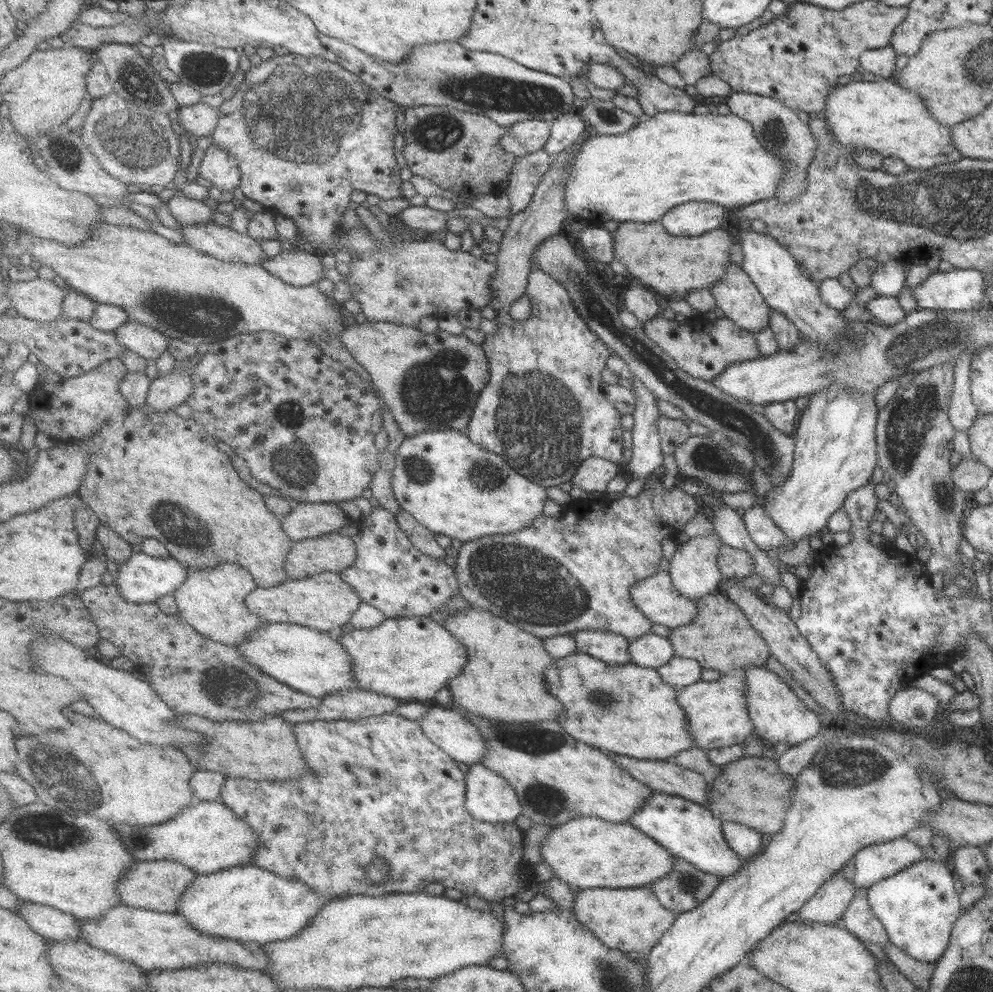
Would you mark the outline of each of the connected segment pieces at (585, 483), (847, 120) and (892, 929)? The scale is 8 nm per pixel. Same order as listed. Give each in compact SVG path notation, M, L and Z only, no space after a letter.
M589 457L583 461L571 483L587 492L603 492L607 482L617 474L617 463Z
M877 78L876 82L851 81L848 84L845 84L845 86L835 86L831 88L831 92L829 92L829 94L827 94L825 97L825 108L820 112L819 116L823 120L823 123L825 123L827 130L829 130L828 132L832 134L834 141L837 142L837 144L840 144L843 148L846 148L848 152L851 150L851 148L858 148L858 146L862 146L863 148L878 152L882 157L891 156L899 158L908 166L909 169L913 170L927 170L932 166L956 161L959 157L963 157L960 156L959 151L953 146L953 143L951 142L951 135L949 131L950 129L939 125L939 123L935 122L934 119L931 119L931 115L929 115L929 111L925 109L925 105L923 105L921 102L919 95L906 90L905 88L899 87L894 79Z
M936 857L933 859L922 858L920 861L899 869L899 872L874 882L870 887L866 887L862 894L866 897L871 912L875 914L883 925L888 941L893 946L897 946L907 956L915 960L933 963L938 960L941 953L946 949L947 943L950 941L953 923L961 916L959 912L959 897L953 887L954 881L955 876L947 862L937 860Z

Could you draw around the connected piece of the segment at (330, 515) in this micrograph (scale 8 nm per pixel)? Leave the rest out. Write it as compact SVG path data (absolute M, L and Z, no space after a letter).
M302 502L281 517L283 531L291 541L315 539L323 535L337 533L351 518L335 503Z

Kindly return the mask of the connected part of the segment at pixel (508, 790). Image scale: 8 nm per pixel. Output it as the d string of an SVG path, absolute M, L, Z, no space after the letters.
M482 762L471 765L466 773L467 781L467 810L475 818L497 823L515 822L523 812L521 799L518 797L518 791L514 786L501 774L489 770Z

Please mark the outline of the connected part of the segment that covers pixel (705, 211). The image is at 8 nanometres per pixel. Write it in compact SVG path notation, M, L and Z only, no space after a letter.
M684 202L668 210L659 222L671 236L696 237L720 228L723 207L714 202Z

